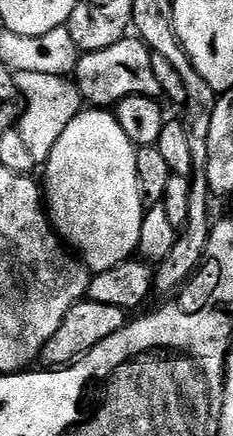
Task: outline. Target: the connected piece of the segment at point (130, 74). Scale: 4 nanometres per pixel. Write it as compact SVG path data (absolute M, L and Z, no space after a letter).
M124 37L117 45L109 45L109 49L89 51L79 56L79 63L73 72L73 82L79 88L80 96L87 99L92 108L111 109L125 97L134 95L160 94L159 82L153 73L151 52L148 51L142 39Z

